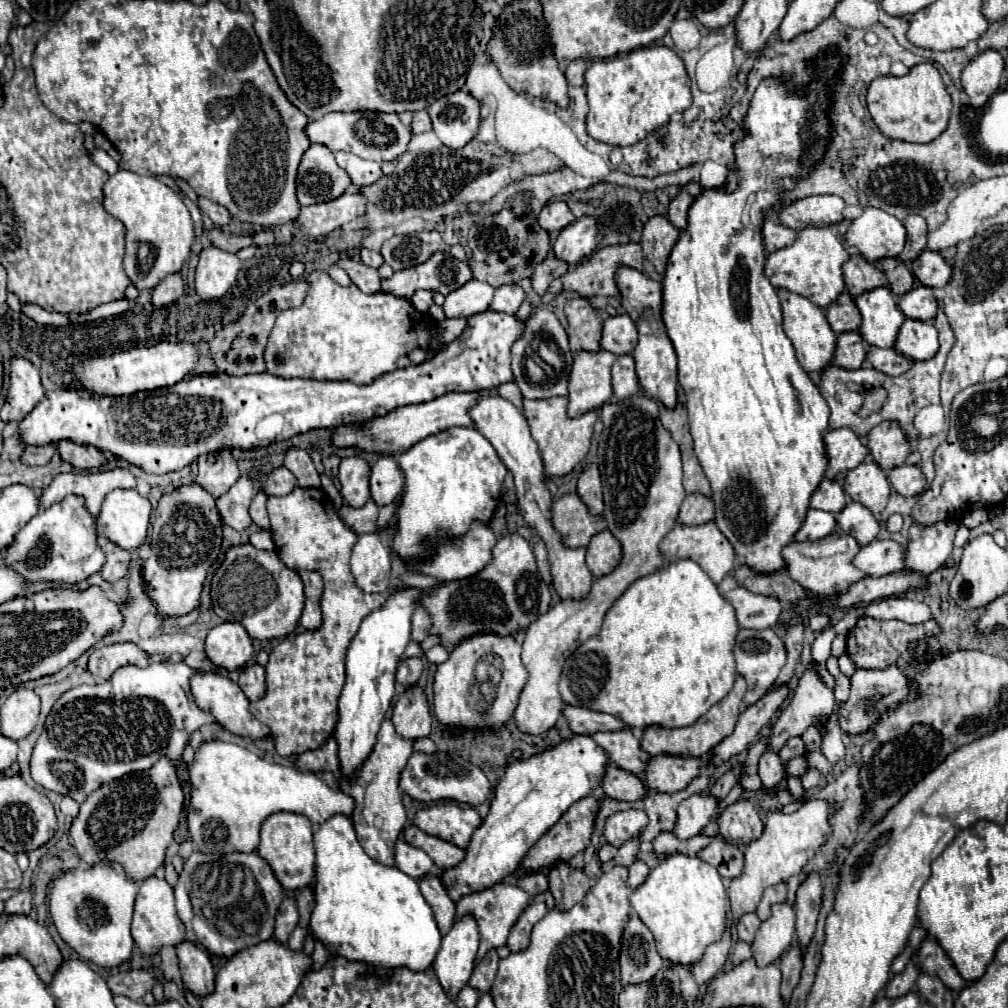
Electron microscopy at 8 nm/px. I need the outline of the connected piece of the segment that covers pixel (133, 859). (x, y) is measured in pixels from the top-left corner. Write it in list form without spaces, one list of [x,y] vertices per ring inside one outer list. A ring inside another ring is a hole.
[[[161,757],[151,769],[129,773],[93,791],[81,803],[69,837],[87,865],[119,863],[131,881],[143,881],[163,865],[165,849],[173,841],[181,811],[183,789],[175,775],[175,765],[169,757]]]

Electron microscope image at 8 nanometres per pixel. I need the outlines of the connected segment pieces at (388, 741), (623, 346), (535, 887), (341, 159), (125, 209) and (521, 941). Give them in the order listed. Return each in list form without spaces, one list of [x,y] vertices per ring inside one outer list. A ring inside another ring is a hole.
[[[385,719],[377,733],[377,743],[371,755],[357,773],[357,781],[355,783],[347,779],[341,781],[341,789],[355,799],[355,811],[351,819],[361,847],[371,859],[387,867],[395,867],[395,841],[407,823],[407,815],[401,803],[403,795],[399,791],[399,775],[405,769],[411,755],[413,755],[413,741],[397,735],[391,719]]]
[[[615,315],[603,321],[601,349],[621,357],[635,349],[637,345],[637,327],[629,315]]]
[[[515,871],[515,881],[531,897],[549,891],[549,879],[547,879],[545,873],[521,873],[521,871]]]
[[[339,151],[339,153],[335,153],[335,159],[337,159],[337,163],[349,173],[353,185],[357,185],[357,187],[373,185],[373,183],[383,175],[379,163],[361,159],[361,157],[353,155],[353,153]]]
[[[119,169],[103,185],[103,207],[115,219],[119,219],[125,229],[125,273],[137,289],[153,289],[167,275],[179,273],[187,261],[193,245],[193,221],[183,199],[149,175],[137,175],[131,171]],[[145,243],[145,251],[139,255],[139,247]]]
[[[533,901],[517,919],[517,923],[511,927],[511,933],[509,933],[509,939],[507,939],[507,947],[513,951],[513,953],[519,953],[519,951],[525,951],[529,947],[529,941],[531,941],[531,929],[533,925],[545,917],[547,913],[547,905],[543,901]]]

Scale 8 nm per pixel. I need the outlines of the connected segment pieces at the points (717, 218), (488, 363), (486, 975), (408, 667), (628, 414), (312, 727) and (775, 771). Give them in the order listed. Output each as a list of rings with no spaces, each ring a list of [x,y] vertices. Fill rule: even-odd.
[[[833,55],[821,57],[817,85],[809,85],[801,95],[789,93],[787,85],[777,79],[759,83],[745,117],[747,137],[735,145],[739,187],[733,193],[703,189],[701,197],[697,197],[689,209],[689,225],[681,231],[671,251],[663,281],[663,323],[679,361],[679,385],[687,395],[695,455],[713,489],[715,525],[757,573],[773,573],[785,567],[781,549],[789,545],[799,531],[809,509],[809,499],[819,487],[827,467],[821,439],[827,431],[831,411],[819,387],[797,363],[795,349],[783,333],[779,297],[763,273],[767,255],[761,239],[761,223],[765,207],[775,205],[783,191],[779,181],[809,173],[825,153],[829,141],[827,91],[839,61],[841,59]]]
[[[485,311],[467,319],[467,327],[463,333],[435,353],[431,359],[421,365],[409,365],[403,369],[395,369],[377,377],[369,385],[355,385],[351,381],[311,381],[311,379],[283,379],[273,377],[269,373],[259,375],[243,375],[229,377],[221,375],[187,375],[173,387],[161,387],[153,391],[141,391],[129,397],[101,397],[93,395],[85,389],[69,391],[57,389],[49,391],[43,401],[19,423],[19,441],[23,445],[49,445],[59,441],[73,441],[79,445],[95,445],[101,451],[109,451],[115,457],[125,459],[131,465],[147,473],[169,473],[179,471],[191,463],[195,463],[201,455],[211,455],[221,449],[259,449],[271,443],[291,439],[295,435],[307,433],[311,429],[329,429],[349,423],[363,423],[377,415],[385,415],[395,407],[433,401],[445,393],[457,391],[491,391],[501,383],[513,381],[511,373],[511,345],[521,335],[523,323],[513,315]]]
[[[491,949],[483,961],[475,967],[471,979],[469,979],[469,985],[473,989],[477,989],[481,995],[489,993],[491,991],[491,985],[493,985],[493,979],[495,979],[495,973],[497,973],[497,963],[499,963],[499,957],[495,953],[495,949]]]
[[[411,657],[411,659],[405,659],[405,661],[399,663],[395,679],[397,679],[397,683],[401,683],[405,687],[411,687],[411,685],[415,685],[419,681],[421,671],[423,671],[421,659],[419,657]]]
[[[637,395],[623,403],[607,403],[601,409],[601,419],[603,423],[598,418],[594,432],[599,434],[603,431],[597,445],[597,465],[605,497],[603,517],[609,531],[623,545],[623,559],[613,573],[593,581],[591,593],[583,601],[559,601],[549,609],[549,613],[545,613],[545,617],[539,617],[525,631],[521,661],[529,671],[529,679],[521,691],[513,719],[519,731],[529,735],[543,735],[551,731],[561,715],[563,699],[557,691],[557,683],[565,659],[583,641],[601,631],[605,613],[633,581],[663,569],[665,559],[661,557],[657,545],[673,529],[679,505],[685,499],[679,445],[661,425],[655,401]]]
[[[293,489],[285,497],[269,497],[267,499],[267,511],[271,519],[271,533],[275,541],[275,551],[279,559],[287,567],[295,569],[307,569],[321,573],[325,581],[323,597],[321,597],[321,611],[323,611],[323,623],[315,631],[305,631],[299,635],[289,637],[289,641],[281,641],[271,653],[269,663],[265,665],[265,677],[267,677],[267,691],[261,699],[253,701],[249,705],[249,711],[271,729],[271,737],[275,741],[275,749],[281,757],[297,757],[305,751],[319,749],[333,733],[337,723],[337,699],[341,693],[341,687],[345,685],[345,655],[347,647],[351,645],[351,639],[357,635],[361,621],[371,615],[373,611],[381,609],[385,605],[383,593],[365,593],[357,587],[355,577],[349,569],[349,555],[357,541],[357,535],[343,525],[337,511],[333,509],[329,497],[323,489]]]
[[[767,749],[761,755],[761,759],[759,759],[759,777],[761,777],[763,787],[767,787],[767,789],[775,787],[785,777],[783,763],[781,763],[779,755],[773,749]]]

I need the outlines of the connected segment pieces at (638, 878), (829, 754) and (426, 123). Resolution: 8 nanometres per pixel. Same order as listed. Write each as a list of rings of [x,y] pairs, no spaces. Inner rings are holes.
[[[635,861],[631,867],[629,867],[629,877],[627,877],[627,887],[631,887],[631,889],[637,889],[645,879],[647,879],[647,875],[649,875],[649,867],[645,865],[645,863],[641,863],[641,861]]]
[[[835,703],[835,707],[833,707],[833,715],[829,717],[829,721],[827,721],[827,725],[825,725],[827,733],[825,733],[823,747],[821,747],[823,755],[825,755],[831,763],[839,763],[839,761],[845,757],[845,747],[843,747],[843,743],[841,743],[839,709],[841,709],[841,705],[839,705],[839,703]]]
[[[421,109],[413,115],[413,123],[411,123],[411,131],[417,135],[417,133],[423,133],[423,131],[431,131],[433,125],[431,125],[431,117],[427,113],[427,109]]]

